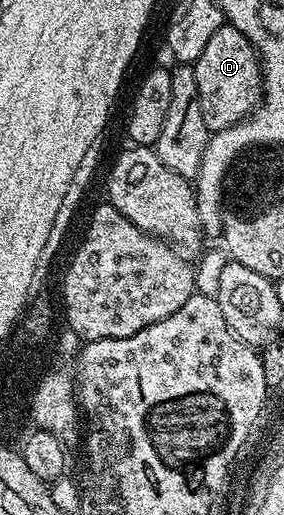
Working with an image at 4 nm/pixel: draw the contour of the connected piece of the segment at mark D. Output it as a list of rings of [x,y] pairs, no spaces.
[[[226,24],[222,28],[218,28],[218,32],[214,32],[214,36],[210,36],[206,48],[202,48],[202,56],[198,56],[194,65],[198,76],[198,104],[202,104],[202,120],[206,120],[209,131],[225,130],[245,121],[260,105],[264,88],[262,59],[257,54],[251,40],[242,32],[238,32],[236,26]]]

